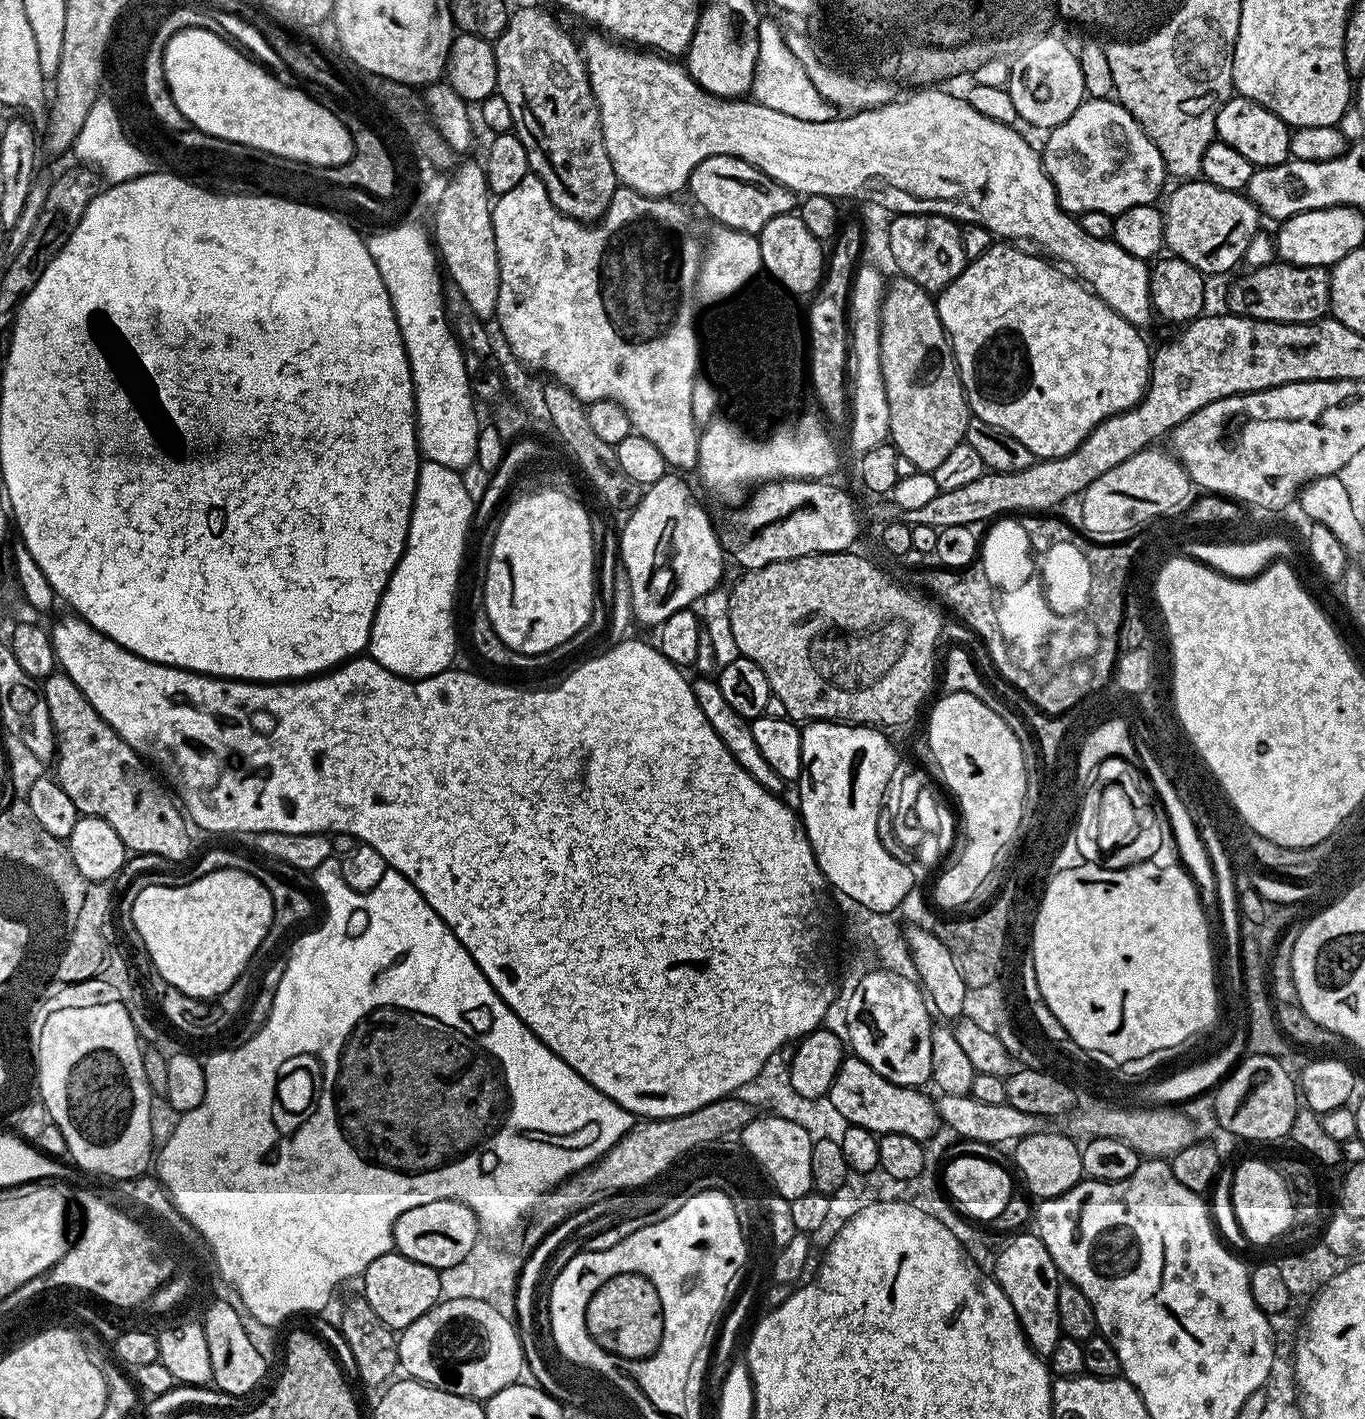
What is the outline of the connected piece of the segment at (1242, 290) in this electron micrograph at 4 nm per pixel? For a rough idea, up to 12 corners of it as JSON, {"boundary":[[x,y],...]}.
{"boundary":[[1328,268],[1243,274],[1229,313],[1276,323],[1329,315]]}

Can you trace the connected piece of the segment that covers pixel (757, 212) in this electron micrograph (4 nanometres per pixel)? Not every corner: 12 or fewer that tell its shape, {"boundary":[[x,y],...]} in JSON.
{"boundary":[[706,158],[687,191],[717,225],[758,234],[782,185],[750,162]]}

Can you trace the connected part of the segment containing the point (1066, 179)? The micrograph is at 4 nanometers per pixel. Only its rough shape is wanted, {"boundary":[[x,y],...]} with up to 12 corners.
{"boundary":[[1115,99],[1042,147],[1065,212],[1156,204],[1162,154]]}

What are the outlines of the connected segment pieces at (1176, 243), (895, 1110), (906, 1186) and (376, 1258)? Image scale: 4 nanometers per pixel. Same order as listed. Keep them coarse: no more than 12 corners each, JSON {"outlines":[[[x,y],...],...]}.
{"outlines":[[[1203,178],[1162,204],[1171,255],[1199,272],[1239,265],[1262,213]],[[851,1054],[827,1096],[845,1125],[928,1142],[932,1096]],[[849,1171],[814,1240],[826,1246],[874,1202],[906,1202],[944,1220],[941,1181]],[[395,1250],[373,1255],[363,1300],[409,1328],[441,1299],[440,1272]]]}

